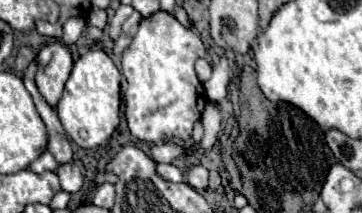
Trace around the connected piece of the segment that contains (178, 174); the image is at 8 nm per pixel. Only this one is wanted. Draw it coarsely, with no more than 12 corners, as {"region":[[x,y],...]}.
{"region":[[158,163],[162,179],[180,183],[182,171],[172,163]]}

